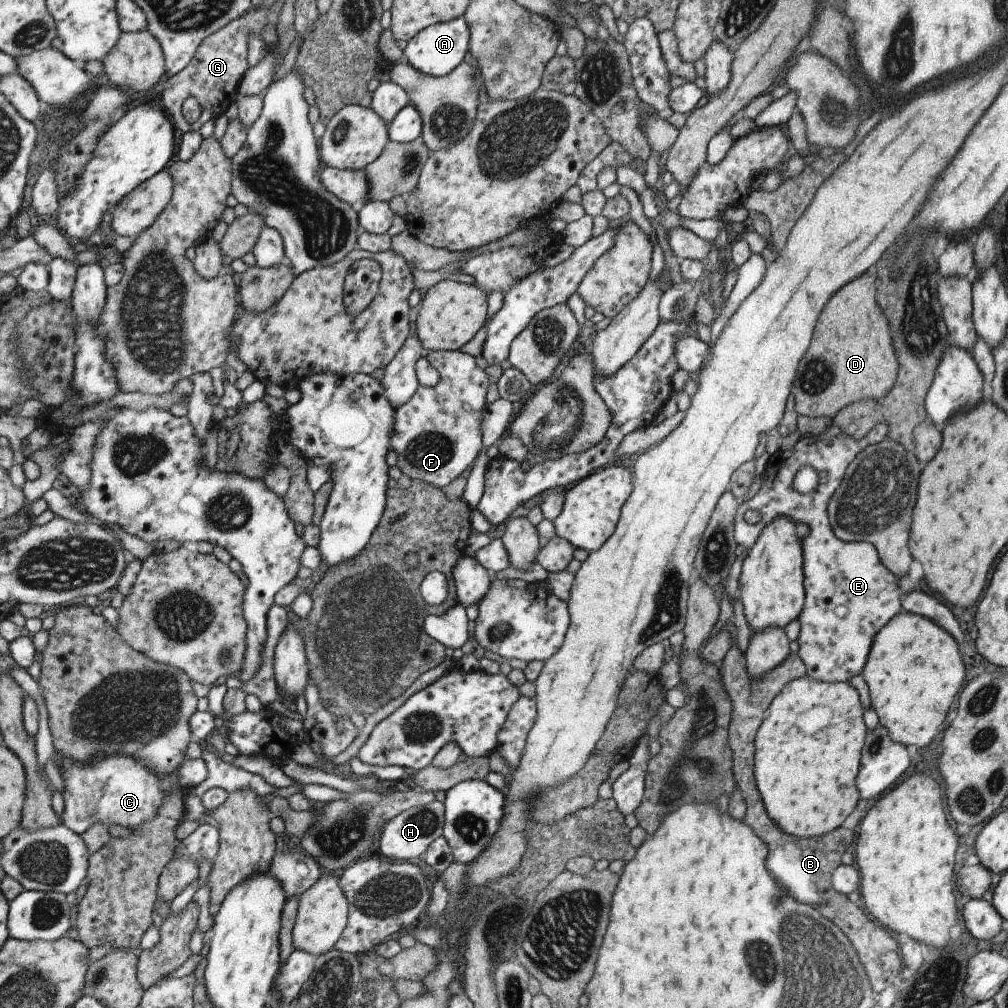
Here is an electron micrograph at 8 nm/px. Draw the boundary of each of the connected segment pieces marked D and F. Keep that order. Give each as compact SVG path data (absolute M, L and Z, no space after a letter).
M863 274L839 288L823 306L807 354L795 368L790 391L795 412L809 418L832 418L849 404L885 396L898 370L887 326L886 316L875 304L873 278Z
M429 351L425 360L438 372L439 382L431 387L418 384L413 396L394 409L389 450L397 454L396 465L411 482L443 488L473 463L481 448L481 416L489 380L473 357L459 351Z

